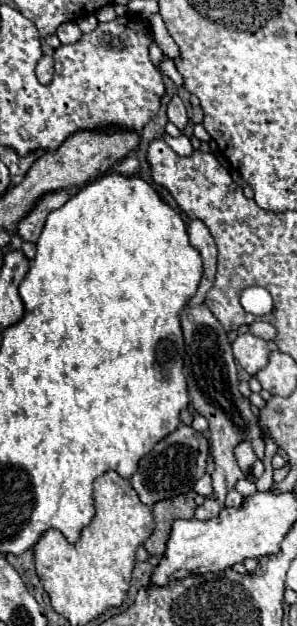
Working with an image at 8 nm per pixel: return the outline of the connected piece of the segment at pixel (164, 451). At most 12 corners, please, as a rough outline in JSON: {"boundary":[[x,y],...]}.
{"boundary":[[180,425],[130,477],[140,501],[188,493],[206,471],[208,439]]}

